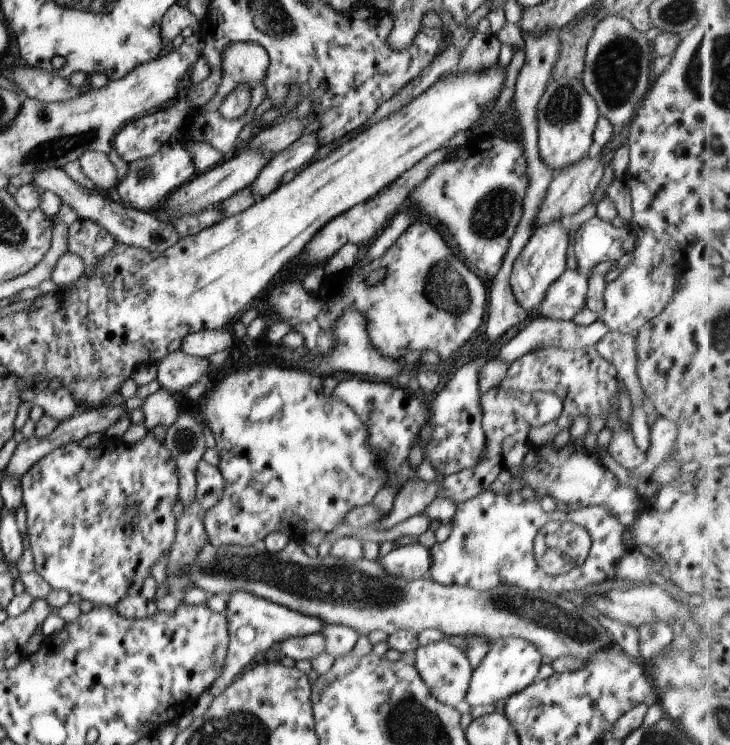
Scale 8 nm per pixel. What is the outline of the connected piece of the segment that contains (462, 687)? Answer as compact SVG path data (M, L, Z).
M444 636L438 642L419 646L414 655L414 665L420 674L420 678L426 682L432 696L438 698L444 704L458 706L464 700L470 682L472 682L472 665L465 652L454 644L451 644L450 638Z

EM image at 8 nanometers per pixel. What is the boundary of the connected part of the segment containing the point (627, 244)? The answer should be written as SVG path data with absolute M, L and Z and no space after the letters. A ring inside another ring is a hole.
M595 215L582 223L574 236L574 258L576 258L577 270L583 275L590 275L590 270L600 262L611 261L616 264L622 256L633 252L637 242L636 234L633 234L628 226L616 227Z

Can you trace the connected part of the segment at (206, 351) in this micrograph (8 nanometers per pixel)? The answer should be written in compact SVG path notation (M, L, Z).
M220 328L220 330L206 329L187 334L180 349L186 354L198 358L208 358L210 354L224 350L230 353L234 346L234 339L235 336L224 328Z

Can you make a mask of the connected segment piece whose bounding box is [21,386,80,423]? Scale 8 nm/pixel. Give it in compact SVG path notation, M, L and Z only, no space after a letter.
M64 386L56 390L56 392L52 392L49 388L44 388L38 394L33 392L32 387L24 388L21 391L21 399L40 406L44 410L44 415L53 416L58 423L69 419L80 409L72 394Z

